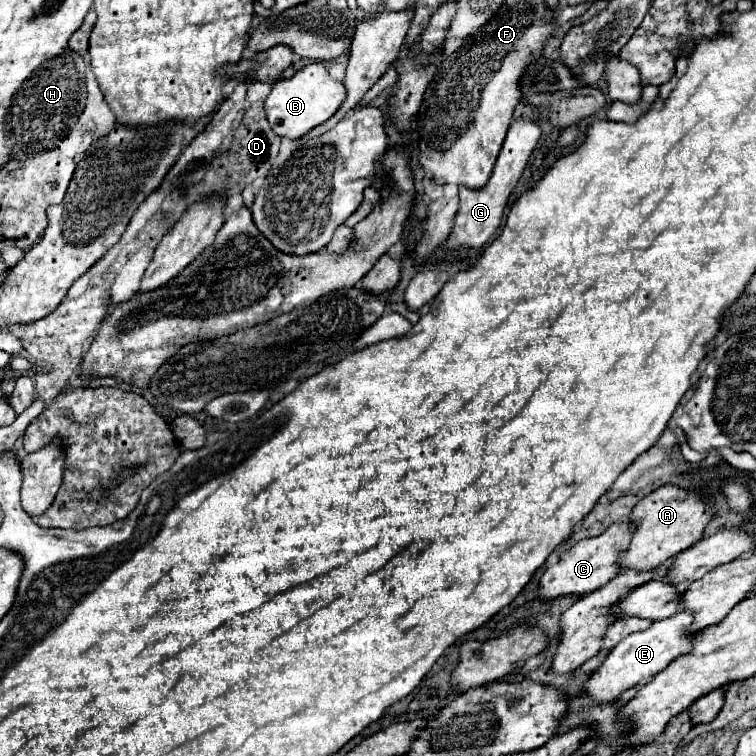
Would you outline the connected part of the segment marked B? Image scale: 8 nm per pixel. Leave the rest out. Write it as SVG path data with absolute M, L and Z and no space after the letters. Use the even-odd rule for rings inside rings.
M310 63L302 67L294 77L276 81L264 103L264 109L268 123L276 135L300 139L314 127L328 121L328 117L332 117L340 109L340 103L344 103L344 95L344 83L332 79L324 63Z

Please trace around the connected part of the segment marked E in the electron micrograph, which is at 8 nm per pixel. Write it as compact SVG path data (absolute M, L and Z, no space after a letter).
M678 611L676 615L654 621L648 629L630 635L622 643L618 643L612 653L602 661L598 671L588 679L588 697L590 699L612 699L640 683L650 681L656 673L668 667L680 655L686 655L692 649L692 641L698 631L690 629L694 623L694 615L690 611Z

